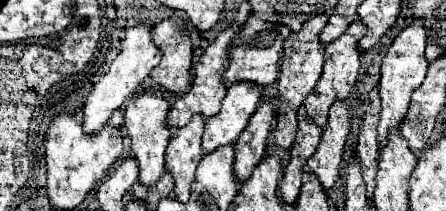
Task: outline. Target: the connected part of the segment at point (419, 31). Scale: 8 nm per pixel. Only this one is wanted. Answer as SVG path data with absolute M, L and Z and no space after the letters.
M416 19L410 23L390 45L382 69L380 69L380 99L382 99L382 111L380 111L380 125L378 125L378 141L380 147L386 145L388 131L398 127L402 119L406 117L406 111L410 107L410 97L412 93L422 85L422 79L426 77L428 71L428 61L424 59L424 49L426 49L426 27L422 19Z

